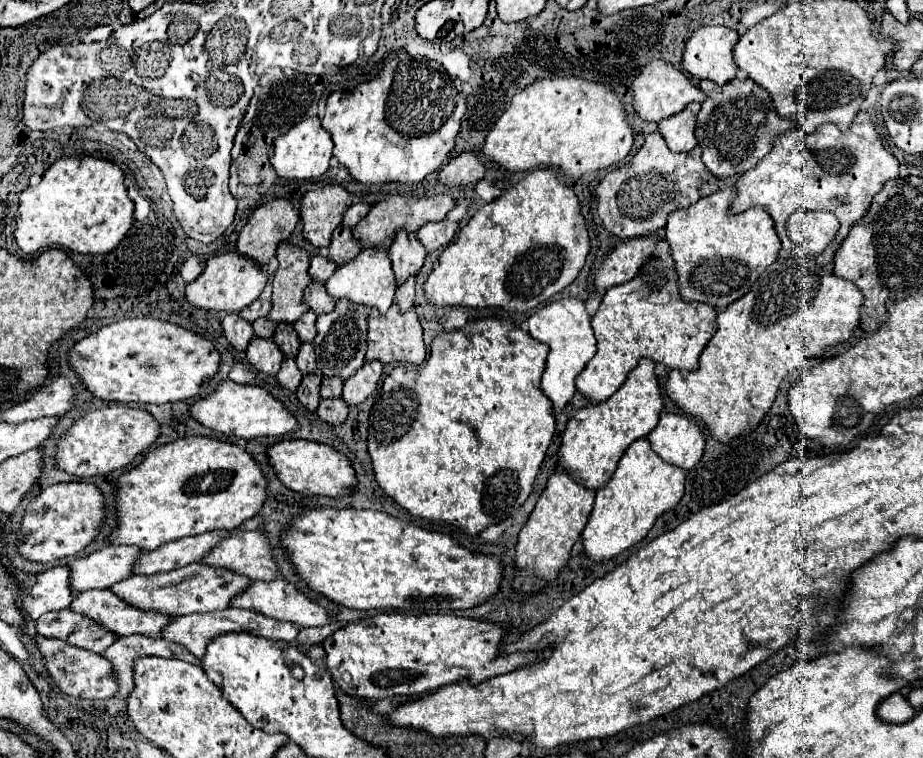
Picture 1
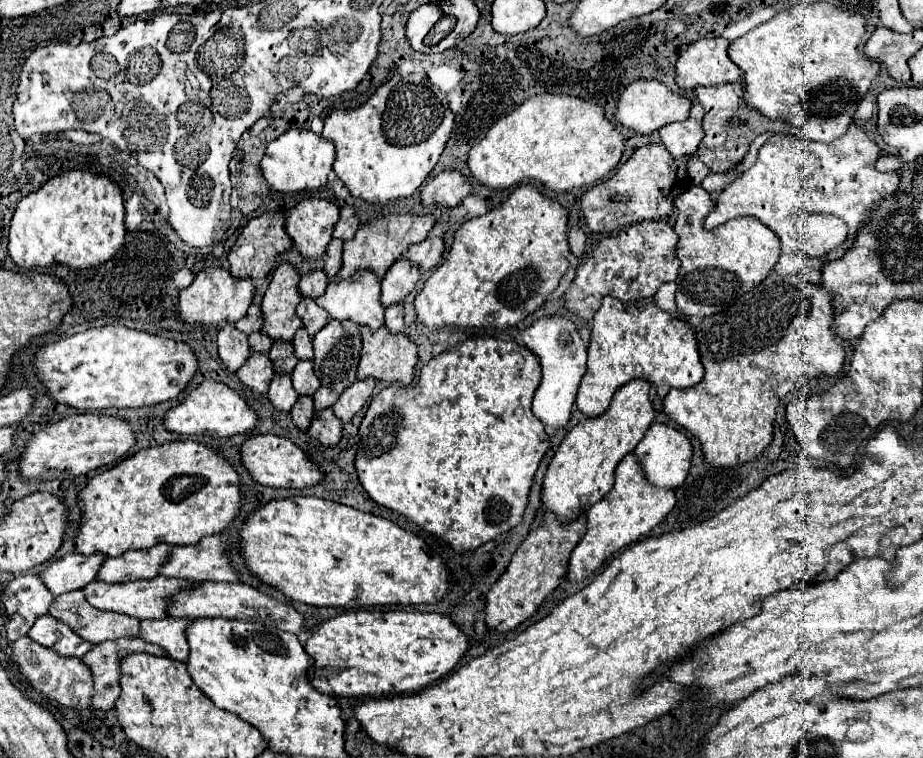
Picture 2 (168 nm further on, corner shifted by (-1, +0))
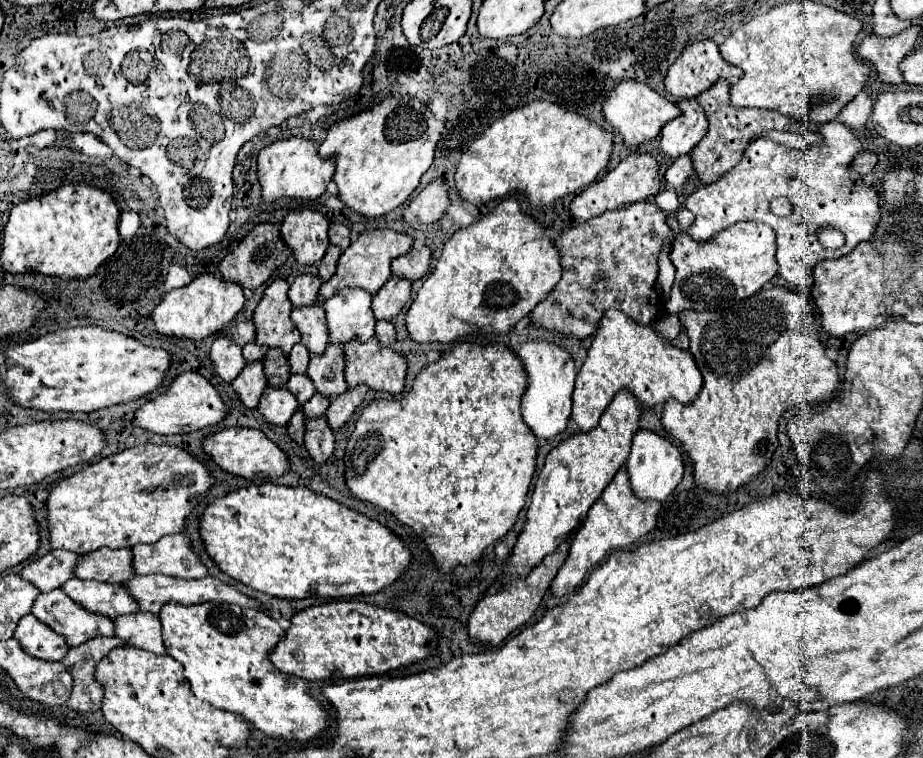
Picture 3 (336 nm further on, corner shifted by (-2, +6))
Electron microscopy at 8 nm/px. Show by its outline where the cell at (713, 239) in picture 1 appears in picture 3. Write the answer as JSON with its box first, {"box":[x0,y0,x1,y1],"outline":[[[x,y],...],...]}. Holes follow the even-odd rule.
{"box":[666,207,776,313],"outline":[[[682,207],[676,213],[682,233],[674,239],[670,261],[676,267],[676,281],[670,291],[666,309],[670,313],[680,311],[712,311],[724,307],[724,303],[746,299],[758,293],[776,275],[776,233],[772,227],[756,221],[742,221],[720,231],[708,241],[694,241],[688,233],[694,215]]]}

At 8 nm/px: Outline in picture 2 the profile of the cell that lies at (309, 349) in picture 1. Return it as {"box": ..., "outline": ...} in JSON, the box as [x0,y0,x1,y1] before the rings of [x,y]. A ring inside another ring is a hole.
{"box":[291,361,319,395],"outline":[[[299,361],[291,375],[291,381],[293,381],[293,389],[299,395],[313,395],[319,389],[319,379],[315,379],[311,361]]]}

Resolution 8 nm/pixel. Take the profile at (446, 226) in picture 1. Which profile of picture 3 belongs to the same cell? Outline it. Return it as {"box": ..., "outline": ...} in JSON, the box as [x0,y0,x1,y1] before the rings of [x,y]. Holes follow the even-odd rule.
{"box":[392,245,432,279],"outline":[[[426,245],[412,247],[408,253],[402,257],[396,257],[392,261],[392,273],[398,277],[408,277],[408,279],[420,279],[426,275],[432,259],[432,249]]]}

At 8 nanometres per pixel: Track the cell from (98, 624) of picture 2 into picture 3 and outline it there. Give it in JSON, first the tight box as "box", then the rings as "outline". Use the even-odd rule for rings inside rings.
{"box":[32,589,112,647],"outline":[[[62,589],[42,593],[36,597],[32,615],[50,625],[56,633],[64,635],[70,647],[82,645],[98,635],[112,635],[112,619],[100,617],[100,613],[88,613],[82,605],[76,605]]]}

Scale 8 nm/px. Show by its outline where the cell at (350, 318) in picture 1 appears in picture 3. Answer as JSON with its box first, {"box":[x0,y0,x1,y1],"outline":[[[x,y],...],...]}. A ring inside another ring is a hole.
{"box":[306,343,348,397],"outline":[[[328,343],[324,355],[310,355],[306,375],[314,381],[316,391],[326,397],[336,397],[348,389],[344,381],[344,345]]]}

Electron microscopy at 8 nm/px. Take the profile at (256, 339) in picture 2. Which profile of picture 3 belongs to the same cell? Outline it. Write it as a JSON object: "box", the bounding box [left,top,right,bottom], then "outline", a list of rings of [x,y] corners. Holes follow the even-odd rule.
{"box":[242,341,268,361],"outline":[[[256,341],[244,345],[244,349],[242,349],[246,361],[262,361],[264,355],[266,355],[266,351],[268,351],[268,349],[264,349],[262,345],[256,345]]]}

